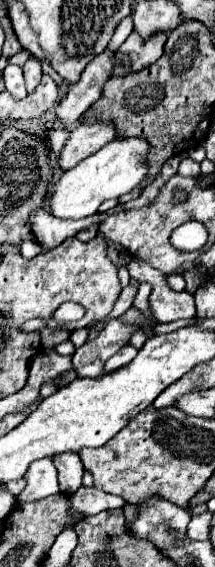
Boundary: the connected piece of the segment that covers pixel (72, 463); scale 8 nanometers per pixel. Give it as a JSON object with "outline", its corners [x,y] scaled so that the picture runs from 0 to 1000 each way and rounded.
{"outline":[[[302,797],[302,801],[247,804],[247,811],[256,811],[265,832],[274,832],[284,868],[340,871],[377,857],[377,843],[386,843],[386,818],[377,818],[367,801]]]}

